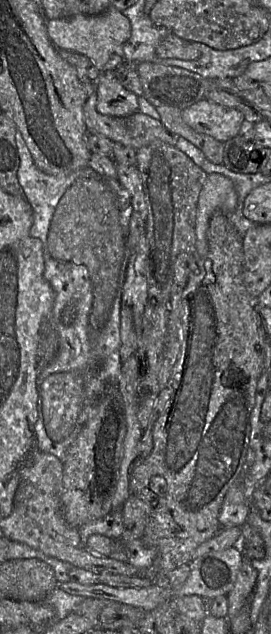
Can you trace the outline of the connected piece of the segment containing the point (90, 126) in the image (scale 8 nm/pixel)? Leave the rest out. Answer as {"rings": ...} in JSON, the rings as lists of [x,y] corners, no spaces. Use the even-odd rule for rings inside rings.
{"rings":[[[94,89],[83,106],[88,133],[100,134],[113,142],[137,150],[159,139],[165,129],[161,121],[141,112],[126,117],[103,115],[96,109],[97,93]]]}

